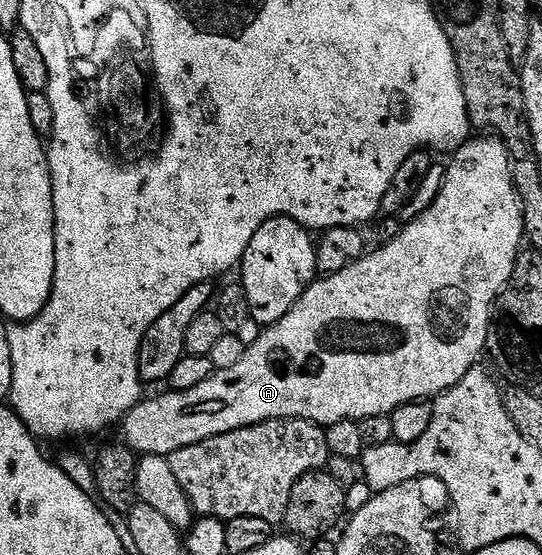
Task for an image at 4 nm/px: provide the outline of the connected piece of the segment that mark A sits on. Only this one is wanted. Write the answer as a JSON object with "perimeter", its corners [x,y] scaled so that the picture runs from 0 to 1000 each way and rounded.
{"perimeter":[[[880,243],[847,263],[827,285],[821,321],[808,355],[777,387],[740,411],[747,413],[736,414],[712,441],[699,443],[690,456],[688,450],[675,454],[673,461],[664,463],[655,474],[633,481],[633,488],[594,497],[568,514],[544,546],[544,553],[537,553],[537,560],[530,560],[522,575],[515,575],[506,586],[487,587],[480,595],[482,602],[467,616],[461,613],[454,620],[448,647],[441,647],[434,661],[399,667],[393,677],[367,690],[367,697],[352,697],[352,705],[303,705],[304,708],[279,717],[277,723],[275,717],[260,721],[221,760],[221,793],[255,820],[312,823],[323,813],[338,813],[338,805],[352,805],[397,784],[419,784],[426,777],[441,777],[448,769],[476,766],[487,759],[550,751],[555,759],[577,759],[594,769],[635,757],[662,760],[685,748],[725,744],[736,733],[744,733],[744,726],[804,717],[839,697],[839,690],[847,690],[847,683],[854,683],[862,668],[875,665],[886,652],[880,649],[897,634],[902,620],[902,580],[910,575],[917,535],[946,501],[954,459],[963,454],[965,436],[970,432],[961,360],[946,335],[946,290],[932,256],[915,243]]]}

